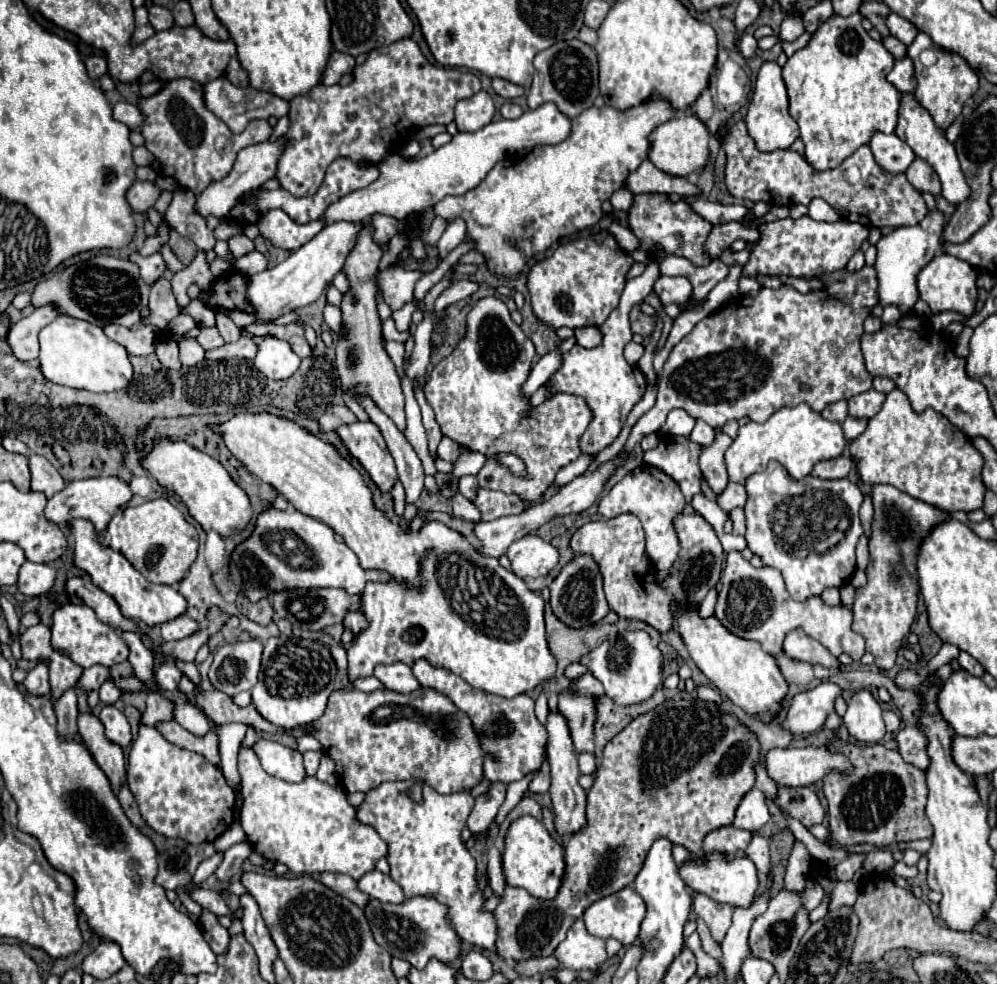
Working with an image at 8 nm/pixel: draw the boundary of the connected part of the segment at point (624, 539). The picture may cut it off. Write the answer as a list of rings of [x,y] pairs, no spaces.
[[[698,512],[678,514],[672,524],[676,526],[676,536],[680,538],[680,554],[664,580],[658,580],[658,570],[646,554],[644,530],[634,514],[588,522],[574,532],[570,542],[574,554],[590,554],[600,566],[610,610],[626,620],[642,620],[660,634],[674,628],[672,604],[680,604],[684,608],[698,608],[702,604],[708,590],[718,584],[724,562],[724,550],[714,528]]]

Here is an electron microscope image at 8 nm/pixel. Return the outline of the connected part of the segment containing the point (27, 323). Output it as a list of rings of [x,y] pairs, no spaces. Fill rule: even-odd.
[[[52,306],[36,308],[30,316],[18,320],[8,330],[6,342],[10,344],[14,356],[22,362],[34,362],[38,358],[38,332],[52,322],[60,312]]]

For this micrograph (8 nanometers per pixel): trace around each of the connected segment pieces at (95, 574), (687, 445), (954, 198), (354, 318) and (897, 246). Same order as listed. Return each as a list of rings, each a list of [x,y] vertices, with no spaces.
[[[82,518],[70,520],[68,530],[70,530],[70,536],[74,538],[74,566],[88,572],[92,582],[118,602],[126,618],[132,618],[132,620],[138,618],[148,626],[154,626],[154,624],[174,620],[186,612],[186,598],[178,590],[174,590],[172,586],[148,582],[120,552],[104,548],[98,542],[92,522]]]
[[[662,436],[658,448],[648,450],[644,454],[644,464],[656,466],[672,480],[678,482],[684,498],[690,502],[694,494],[700,492],[702,486],[702,472],[698,468],[700,446],[684,438]]]
[[[902,94],[900,98],[900,118],[898,118],[898,126],[896,126],[896,136],[902,138],[918,158],[924,158],[940,176],[942,182],[942,196],[952,202],[952,204],[960,204],[962,200],[966,200],[970,196],[970,186],[964,180],[964,174],[960,170],[958,164],[958,156],[954,150],[954,144],[946,140],[944,132],[934,124],[932,116],[928,110],[924,110],[920,106],[920,102],[916,102],[914,94]]]
[[[364,222],[364,230],[360,230],[360,238],[356,238],[356,246],[352,254],[348,254],[344,262],[344,274],[348,278],[350,290],[342,296],[342,334],[336,342],[336,368],[342,380],[342,390],[348,390],[352,396],[368,396],[396,426],[400,432],[406,428],[404,416],[404,394],[400,390],[400,376],[396,372],[394,362],[382,346],[382,320],[376,310],[376,268],[382,258],[382,250],[372,238],[370,222]]]
[[[932,210],[916,226],[900,226],[890,234],[882,236],[876,244],[876,280],[878,280],[878,304],[880,306],[898,306],[902,316],[908,316],[914,310],[918,300],[916,274],[936,256],[936,246],[940,248],[942,232],[946,226],[946,216],[940,210]]]

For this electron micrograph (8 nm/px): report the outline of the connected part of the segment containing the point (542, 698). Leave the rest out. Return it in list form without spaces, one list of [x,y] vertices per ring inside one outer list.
[[[542,692],[538,696],[535,702],[535,714],[540,723],[545,725],[549,714],[549,709],[548,709],[548,699],[544,692]]]

